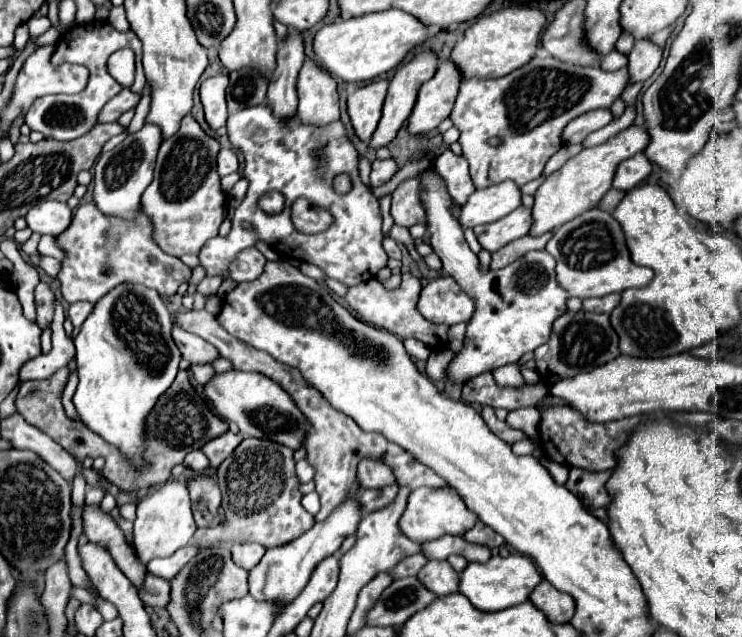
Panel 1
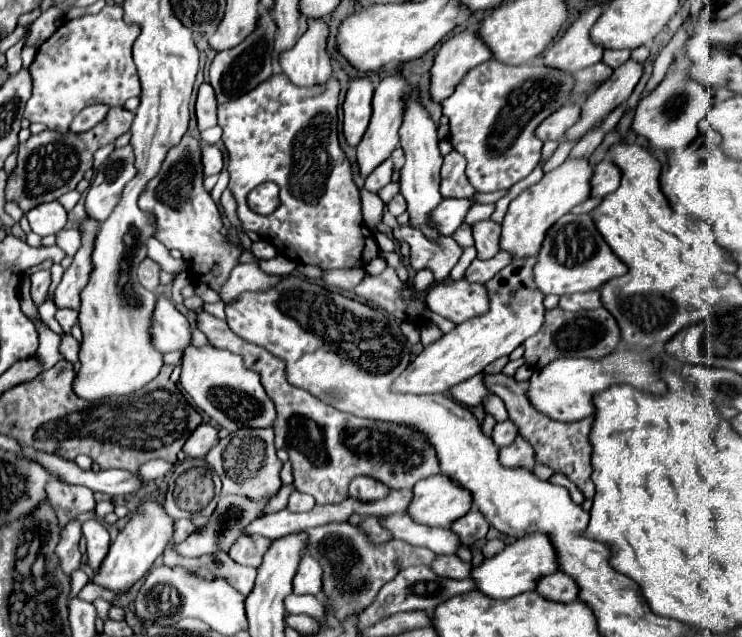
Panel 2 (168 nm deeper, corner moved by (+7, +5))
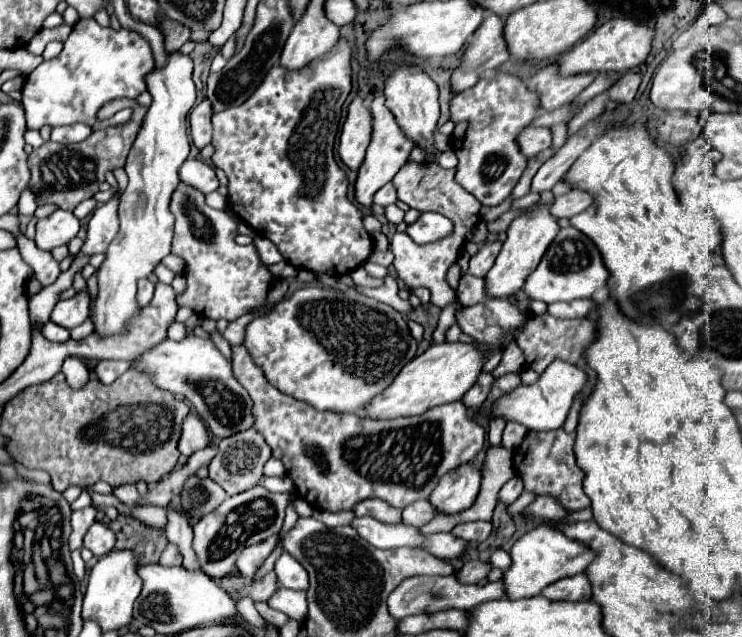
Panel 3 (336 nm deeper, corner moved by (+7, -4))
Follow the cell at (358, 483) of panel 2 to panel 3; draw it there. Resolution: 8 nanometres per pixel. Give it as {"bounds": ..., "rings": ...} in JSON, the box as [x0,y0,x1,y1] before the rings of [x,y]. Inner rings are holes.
{"bounds":[355,499,401,525],"rings":[[[365,499],[361,503],[355,505],[355,515],[363,517],[363,515],[369,515],[369,517],[375,517],[377,521],[383,521],[387,525],[397,525],[401,523],[401,511],[387,505],[385,501],[381,499]]]}

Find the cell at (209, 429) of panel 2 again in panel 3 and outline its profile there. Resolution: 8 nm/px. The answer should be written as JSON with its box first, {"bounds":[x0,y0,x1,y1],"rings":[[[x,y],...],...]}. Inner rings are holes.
{"bounds":[179,413,207,457],"rings":[[[189,413],[181,423],[179,451],[189,457],[195,449],[203,449],[207,445],[207,427],[199,415]]]}

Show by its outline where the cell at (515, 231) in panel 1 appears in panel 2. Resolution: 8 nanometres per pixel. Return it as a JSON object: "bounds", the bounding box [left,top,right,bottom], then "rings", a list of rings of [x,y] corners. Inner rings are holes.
{"bounds":[471,218,501,258],"rings":[[[491,218],[475,222],[471,226],[473,240],[477,248],[477,258],[493,258],[499,252],[499,238],[501,238],[501,224],[493,222]]]}

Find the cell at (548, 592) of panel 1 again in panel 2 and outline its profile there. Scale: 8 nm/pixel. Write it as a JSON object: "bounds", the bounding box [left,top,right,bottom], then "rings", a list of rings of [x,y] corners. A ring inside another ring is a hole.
{"bounds":[535,572,577,604],"rings":[[[553,572],[549,576],[543,576],[535,588],[537,594],[541,594],[543,598],[551,600],[551,602],[563,602],[569,604],[577,598],[577,584],[573,582],[571,576],[563,574],[563,572]]]}

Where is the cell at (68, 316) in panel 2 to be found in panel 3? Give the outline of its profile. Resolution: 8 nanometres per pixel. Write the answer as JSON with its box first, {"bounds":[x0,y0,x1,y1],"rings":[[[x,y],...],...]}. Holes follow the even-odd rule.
{"bounds":[43,321,69,341],"rings":[[[49,321],[45,327],[43,327],[43,337],[47,337],[49,341],[67,341],[69,339],[69,331],[55,325],[53,321]]]}

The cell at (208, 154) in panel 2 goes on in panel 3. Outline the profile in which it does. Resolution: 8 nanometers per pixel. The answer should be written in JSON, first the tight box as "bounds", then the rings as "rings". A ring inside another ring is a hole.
{"bounds":[179,159,219,195],"rings":[[[187,159],[183,163],[179,175],[181,175],[183,183],[191,185],[193,189],[199,189],[205,195],[219,187],[219,181],[217,181],[213,167],[203,159]]]}

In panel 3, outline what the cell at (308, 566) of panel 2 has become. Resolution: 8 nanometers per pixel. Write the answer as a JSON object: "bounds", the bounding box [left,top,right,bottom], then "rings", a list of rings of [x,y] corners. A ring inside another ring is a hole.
{"bounds":[275,551,309,591],"rings":[[[283,551],[283,555],[277,559],[275,573],[279,577],[279,585],[281,587],[297,589],[297,591],[307,591],[307,587],[309,587],[307,571],[287,551]]]}

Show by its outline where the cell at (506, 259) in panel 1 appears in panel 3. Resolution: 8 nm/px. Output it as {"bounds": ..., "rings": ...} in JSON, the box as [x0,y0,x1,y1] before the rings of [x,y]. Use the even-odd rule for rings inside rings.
{"bounds":[457,273,485,307],"rings":[[[465,273],[459,281],[457,297],[459,297],[461,305],[467,305],[467,307],[481,303],[485,299],[485,281],[481,277],[473,277],[473,275]]]}

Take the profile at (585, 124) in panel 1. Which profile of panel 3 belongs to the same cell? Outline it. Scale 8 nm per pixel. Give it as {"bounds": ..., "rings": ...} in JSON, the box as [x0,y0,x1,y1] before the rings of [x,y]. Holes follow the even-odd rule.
{"bounds":[517,127,551,157],"rings":[[[527,127],[519,133],[517,143],[525,157],[535,157],[551,147],[551,131],[547,127]]]}

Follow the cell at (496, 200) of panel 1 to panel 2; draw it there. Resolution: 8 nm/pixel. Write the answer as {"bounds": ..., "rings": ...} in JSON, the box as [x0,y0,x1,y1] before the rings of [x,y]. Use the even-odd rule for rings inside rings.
{"bounds":[435,198,475,236],"rings":[[[471,198],[443,200],[439,204],[439,208],[435,210],[435,224],[439,224],[439,232],[443,236],[451,236],[451,232],[455,232],[455,228],[459,228],[459,224],[463,224],[471,206],[475,206],[475,200],[471,200]]]}

